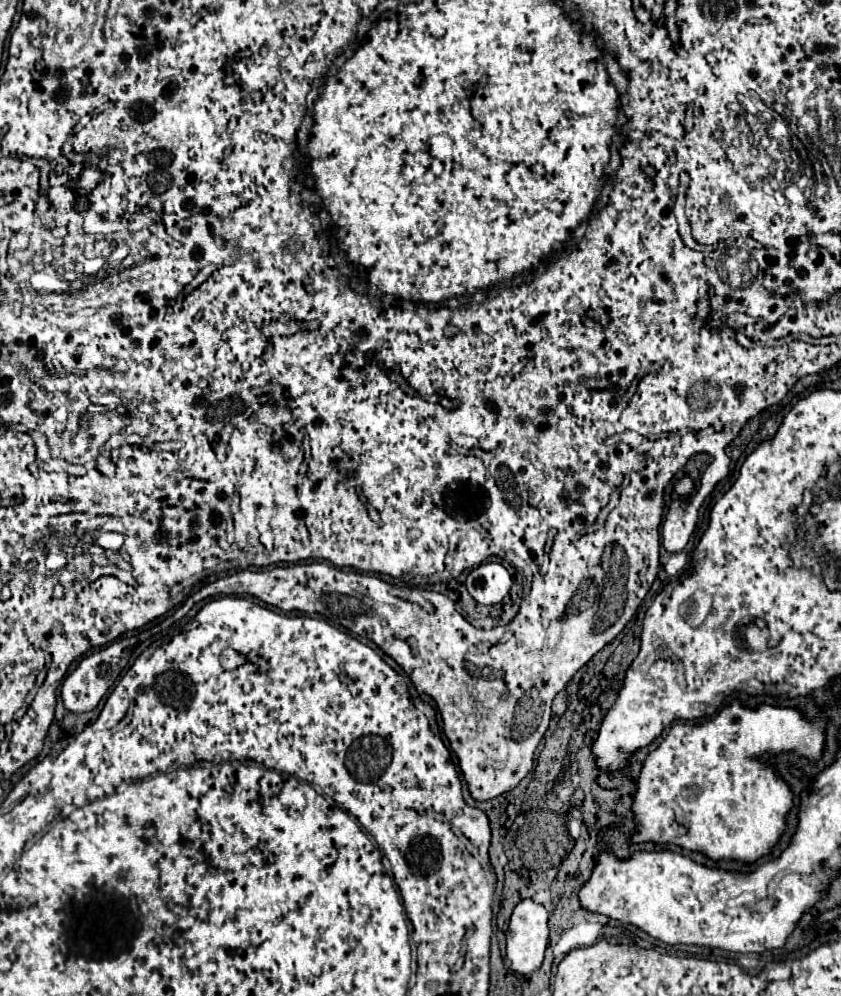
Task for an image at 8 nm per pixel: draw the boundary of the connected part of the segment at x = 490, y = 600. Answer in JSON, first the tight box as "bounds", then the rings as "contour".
{"bounds":[465,563,511,605],"contour":[[[481,563],[475,567],[465,581],[469,595],[481,605],[495,605],[511,589],[511,575],[501,563]]]}

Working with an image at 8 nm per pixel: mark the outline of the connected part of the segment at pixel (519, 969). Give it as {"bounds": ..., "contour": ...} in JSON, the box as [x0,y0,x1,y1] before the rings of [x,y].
{"bounds":[507,899,547,975],"contour":[[[523,899],[513,909],[507,927],[507,959],[511,969],[521,975],[529,975],[539,969],[547,937],[547,909],[533,899]]]}

